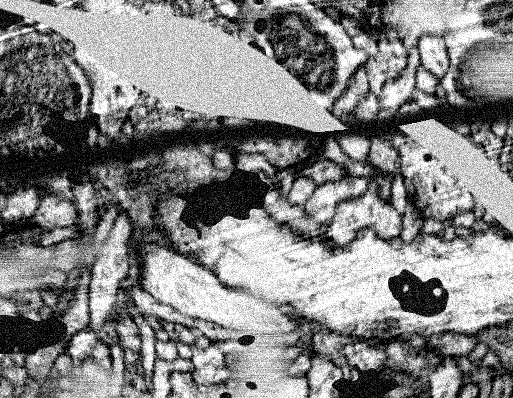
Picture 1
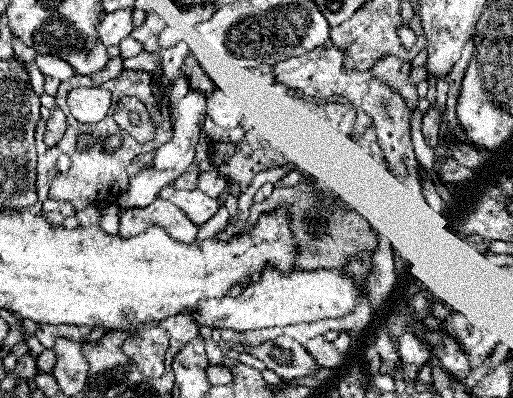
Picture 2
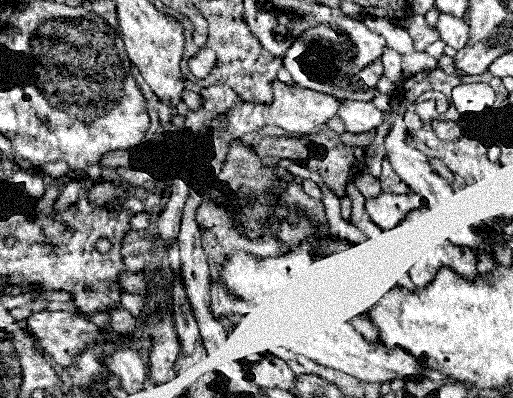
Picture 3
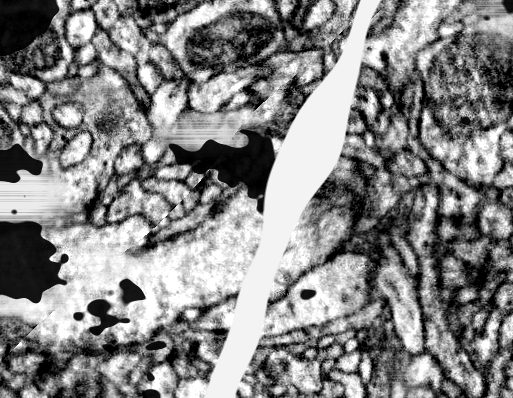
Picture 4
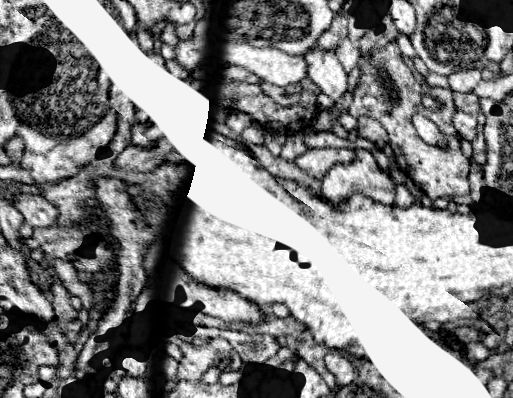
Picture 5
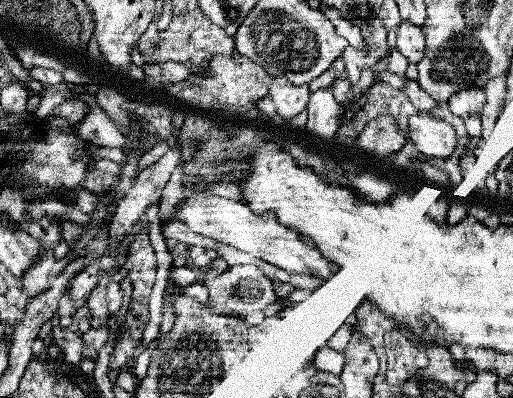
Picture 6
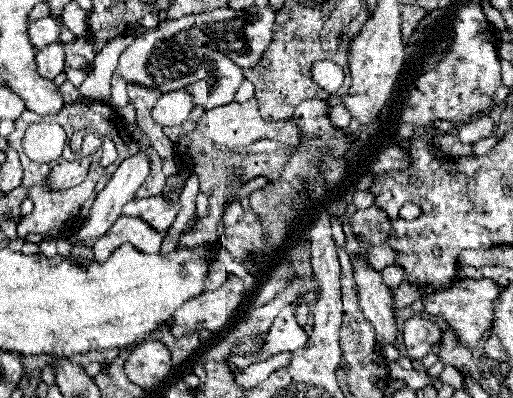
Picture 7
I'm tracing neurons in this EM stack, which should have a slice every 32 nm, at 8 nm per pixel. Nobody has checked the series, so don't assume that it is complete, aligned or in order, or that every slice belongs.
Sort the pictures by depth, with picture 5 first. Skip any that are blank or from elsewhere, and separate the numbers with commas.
5, 4, 1, 6, 2, 3, 7

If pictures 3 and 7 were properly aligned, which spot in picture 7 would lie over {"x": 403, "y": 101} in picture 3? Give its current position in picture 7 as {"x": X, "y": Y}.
{"x": 114, "y": 130}

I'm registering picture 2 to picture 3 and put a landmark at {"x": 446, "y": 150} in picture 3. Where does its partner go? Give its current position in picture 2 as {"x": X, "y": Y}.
{"x": 110, "y": 166}

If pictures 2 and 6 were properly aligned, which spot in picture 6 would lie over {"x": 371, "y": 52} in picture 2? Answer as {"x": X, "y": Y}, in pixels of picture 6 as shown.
{"x": 193, "y": 61}

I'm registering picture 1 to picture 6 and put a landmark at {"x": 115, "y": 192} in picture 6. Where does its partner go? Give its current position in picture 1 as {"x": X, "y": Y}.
{"x": 86, "y": 267}

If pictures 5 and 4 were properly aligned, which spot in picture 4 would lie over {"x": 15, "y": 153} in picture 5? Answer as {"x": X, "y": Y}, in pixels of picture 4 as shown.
{"x": 508, "y": 151}

